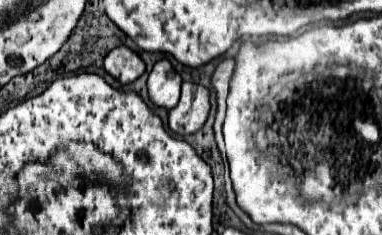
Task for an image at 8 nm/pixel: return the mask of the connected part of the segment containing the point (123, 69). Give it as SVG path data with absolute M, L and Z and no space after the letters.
M118 46L118 48L110 50L104 58L104 68L120 84L134 82L146 70L142 58L134 50L130 50L128 46Z

